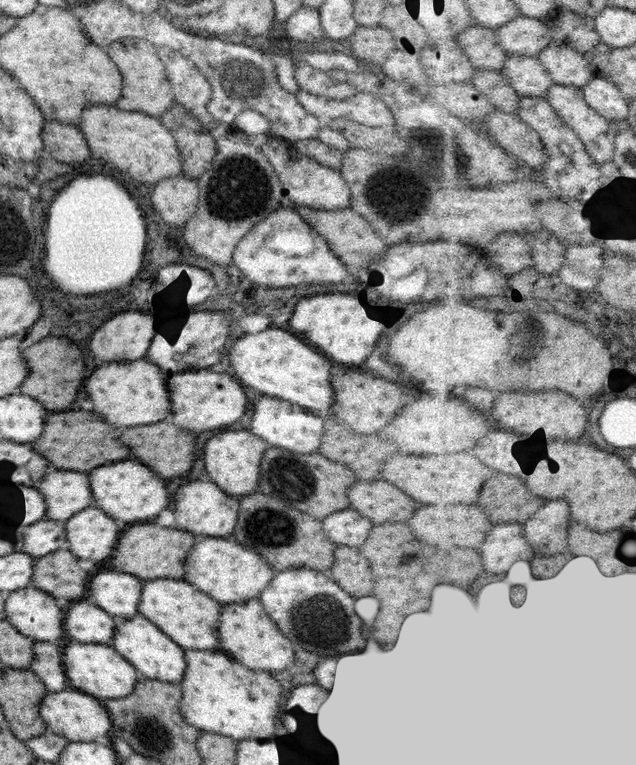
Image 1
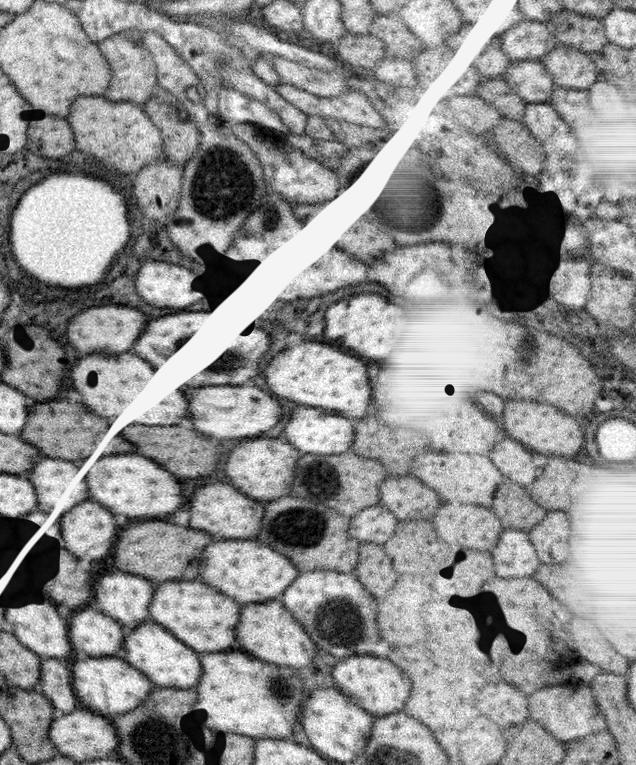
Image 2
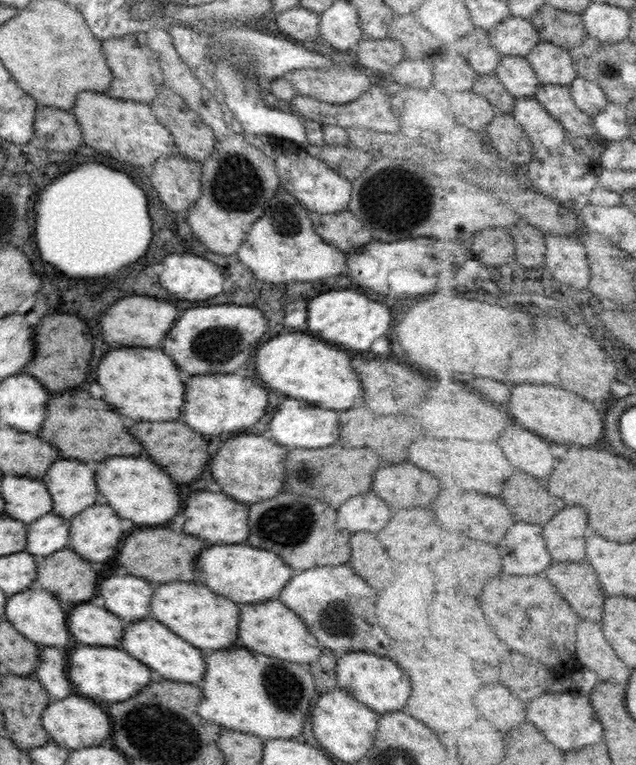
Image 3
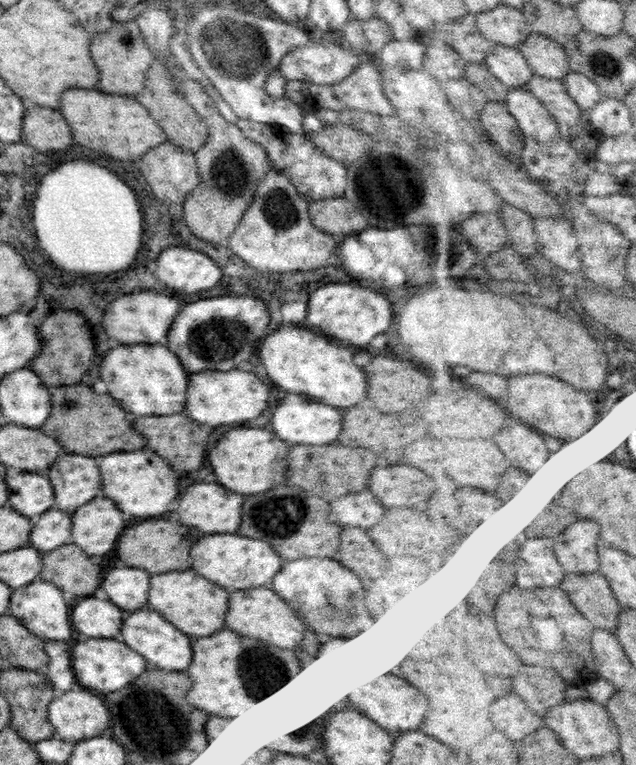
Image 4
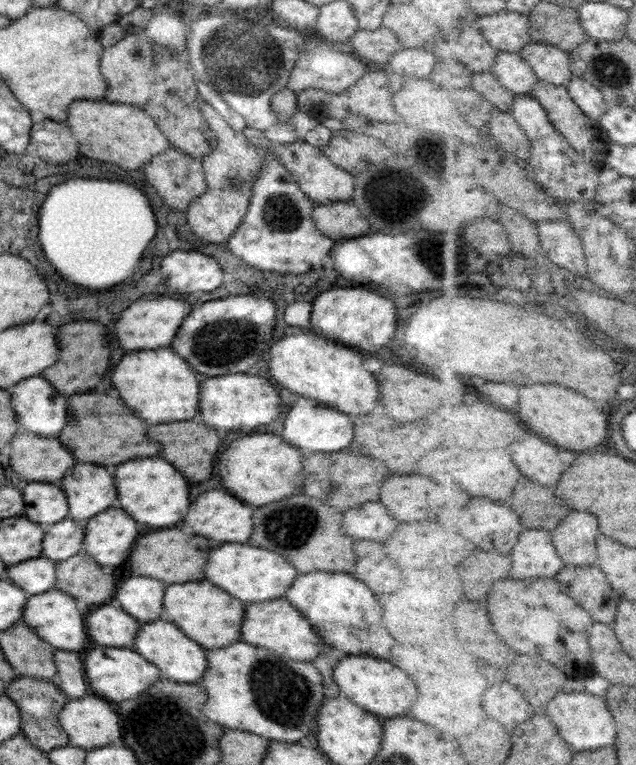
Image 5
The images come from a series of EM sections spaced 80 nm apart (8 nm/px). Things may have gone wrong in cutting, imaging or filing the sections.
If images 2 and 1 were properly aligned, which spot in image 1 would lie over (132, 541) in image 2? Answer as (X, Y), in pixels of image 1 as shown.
(134, 544)

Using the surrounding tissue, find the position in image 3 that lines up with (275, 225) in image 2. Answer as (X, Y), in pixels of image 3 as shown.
(290, 228)

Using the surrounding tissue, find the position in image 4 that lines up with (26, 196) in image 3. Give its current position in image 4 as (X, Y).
(18, 196)

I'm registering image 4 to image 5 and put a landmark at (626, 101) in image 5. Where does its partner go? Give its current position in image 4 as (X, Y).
(620, 94)

